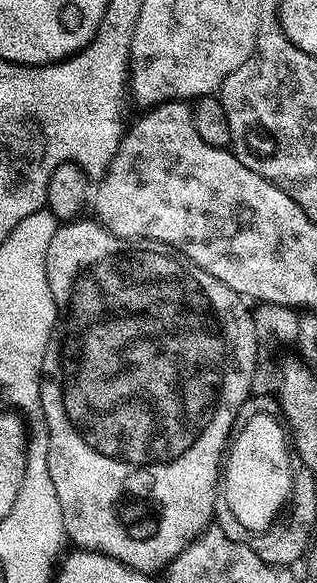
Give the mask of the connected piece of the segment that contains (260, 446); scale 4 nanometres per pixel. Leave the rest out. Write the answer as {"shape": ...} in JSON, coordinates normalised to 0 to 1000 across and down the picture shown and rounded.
{"shape":[[[795,710],[773,722],[748,732],[707,786],[707,852],[719,858],[719,871],[732,871],[744,892],[757,892],[770,906],[811,913],[864,901],[893,880],[896,870],[915,859],[915,842],[934,813],[927,806],[915,808],[921,765],[909,756],[905,732],[861,710]]]}

